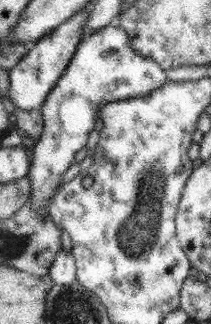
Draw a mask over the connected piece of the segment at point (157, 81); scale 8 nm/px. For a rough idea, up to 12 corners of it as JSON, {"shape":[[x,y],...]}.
{"shape":[[115,23],[82,37],[40,111],[28,176],[47,212],[103,104],[164,70]]}

